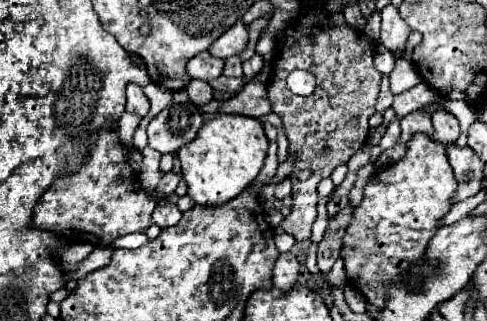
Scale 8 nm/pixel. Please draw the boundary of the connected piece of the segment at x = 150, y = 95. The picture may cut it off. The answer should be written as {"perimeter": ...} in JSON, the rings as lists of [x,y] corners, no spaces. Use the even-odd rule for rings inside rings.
{"perimeter":[[[148,84],[146,88],[144,88],[144,94],[146,94],[146,98],[150,100],[150,112],[146,114],[146,120],[152,120],[160,110],[164,110],[168,104],[170,104],[170,100],[172,100],[172,92],[162,92],[160,90],[160,86],[154,86],[154,84]]]}

